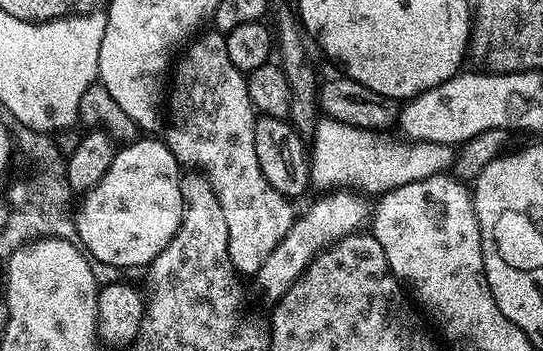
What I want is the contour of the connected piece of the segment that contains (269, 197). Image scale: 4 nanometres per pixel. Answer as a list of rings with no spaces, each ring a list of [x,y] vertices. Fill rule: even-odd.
[[[215,30],[208,31],[197,35],[183,49],[184,57],[175,61],[174,75],[170,80],[170,95],[166,100],[166,143],[181,165],[200,167],[208,175],[205,176],[206,183],[212,187],[212,193],[218,198],[222,215],[226,218],[226,230],[230,230],[228,253],[232,266],[241,277],[252,278],[262,266],[262,262],[270,258],[274,246],[278,246],[278,242],[286,238],[294,219],[293,201],[278,194],[278,190],[274,190],[274,186],[266,182],[262,166],[258,166],[258,154],[254,154],[254,126],[258,116],[248,93],[245,73],[237,70],[234,62],[230,62],[230,54],[226,54],[224,36]]]

